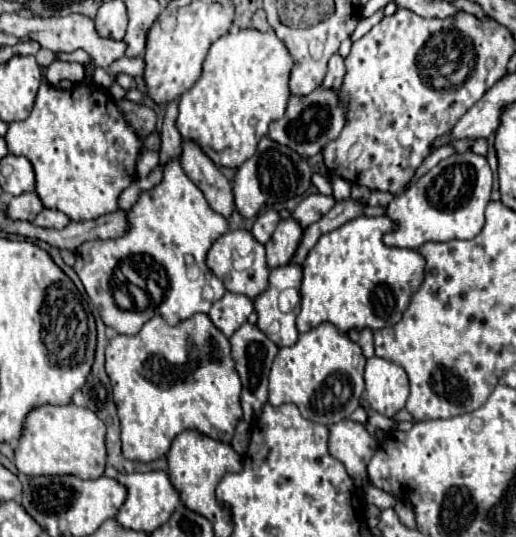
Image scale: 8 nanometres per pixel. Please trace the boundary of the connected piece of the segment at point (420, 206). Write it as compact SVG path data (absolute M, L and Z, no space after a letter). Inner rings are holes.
M467 151L439 161L429 173L413 183L403 195L395 197L387 207L387 217L393 219L395 229L383 237L389 247L417 249L427 241L473 239L485 223L485 207L491 199L493 173L485 157Z

